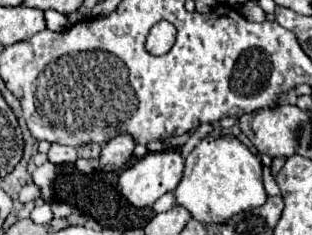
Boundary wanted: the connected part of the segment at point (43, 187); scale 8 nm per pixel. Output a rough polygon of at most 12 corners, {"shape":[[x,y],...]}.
{"shape":[[52,163],[36,167],[34,183],[42,199],[52,201],[52,181],[56,167]]}

